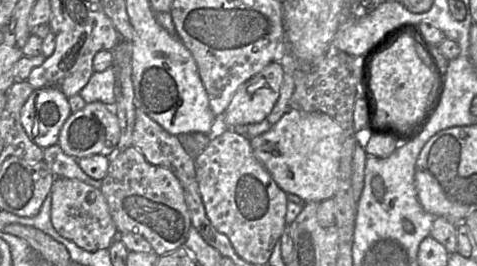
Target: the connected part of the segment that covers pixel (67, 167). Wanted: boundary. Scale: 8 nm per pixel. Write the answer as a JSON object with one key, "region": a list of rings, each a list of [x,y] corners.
{"region":[[[58,144],[43,149],[43,161],[55,177],[73,178],[100,188],[102,180],[87,175],[78,165],[77,159],[65,154]]]}

